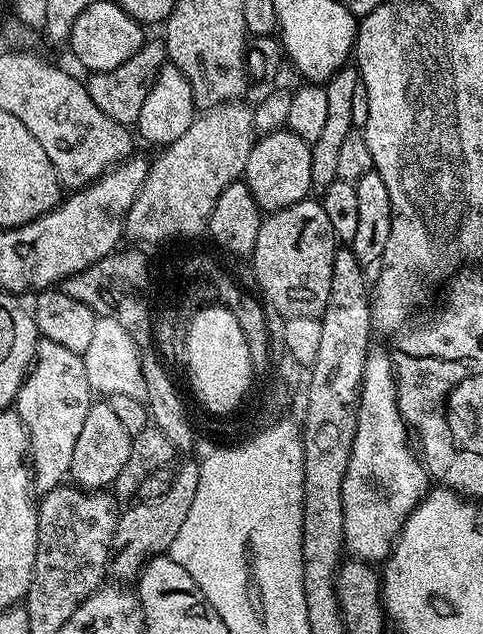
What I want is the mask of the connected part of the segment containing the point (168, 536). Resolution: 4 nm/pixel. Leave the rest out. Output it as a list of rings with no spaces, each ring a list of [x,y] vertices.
[[[184,462],[180,467],[176,466],[172,475],[172,483],[166,488],[166,492],[158,499],[152,501],[137,501],[129,505],[128,510],[119,515],[116,520],[116,531],[112,541],[110,558],[110,574],[116,580],[135,579],[145,562],[155,558],[157,554],[171,551],[174,544],[174,536],[182,529],[182,523],[190,512],[190,504],[194,502],[194,492],[198,490],[200,479],[200,462]]]

